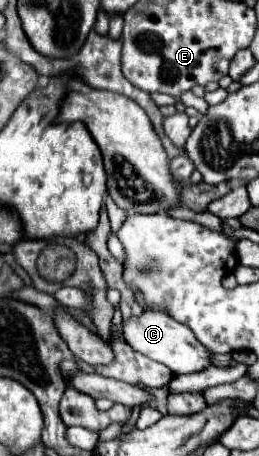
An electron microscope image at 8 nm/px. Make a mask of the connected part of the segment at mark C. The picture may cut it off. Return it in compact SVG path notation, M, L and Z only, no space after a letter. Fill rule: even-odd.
M142 313L138 319L132 317L130 321L124 323L124 337L126 341L132 345L132 349L140 351L142 355L168 365L168 369L172 369L174 375L188 375L188 373L200 373L208 367L212 367L212 351L204 349L204 345L200 345L200 341L196 341L192 329L188 329L186 325L174 321L172 317L164 315L164 313Z

